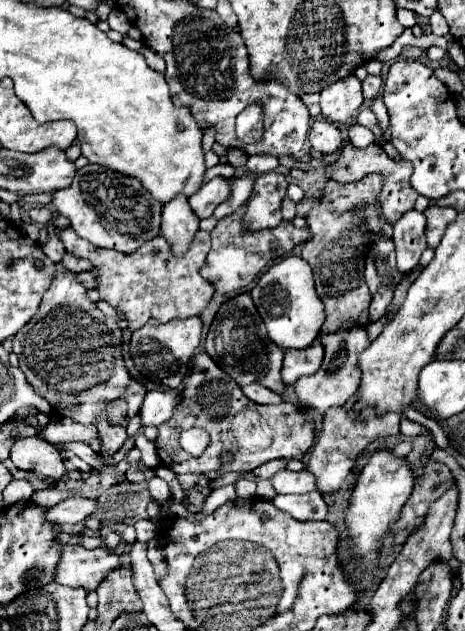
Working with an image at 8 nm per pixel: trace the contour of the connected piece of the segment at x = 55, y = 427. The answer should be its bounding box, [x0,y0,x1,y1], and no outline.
[38,417,96,451]

